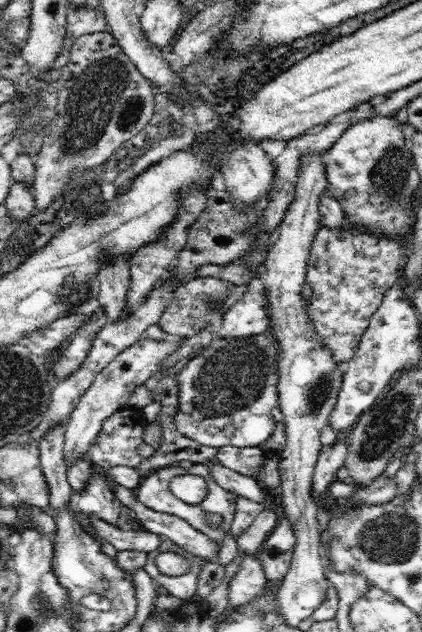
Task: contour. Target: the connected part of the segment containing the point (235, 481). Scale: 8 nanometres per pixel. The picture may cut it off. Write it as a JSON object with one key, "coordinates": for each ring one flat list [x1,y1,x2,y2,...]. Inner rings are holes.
{"coordinates":[[218,458,210,459,210,461,206,461,206,464,210,466,214,480,226,492,236,498,244,497,252,502,262,504,262,506,268,506,265,497,266,491,260,488,256,477,244,476,224,467]]}

